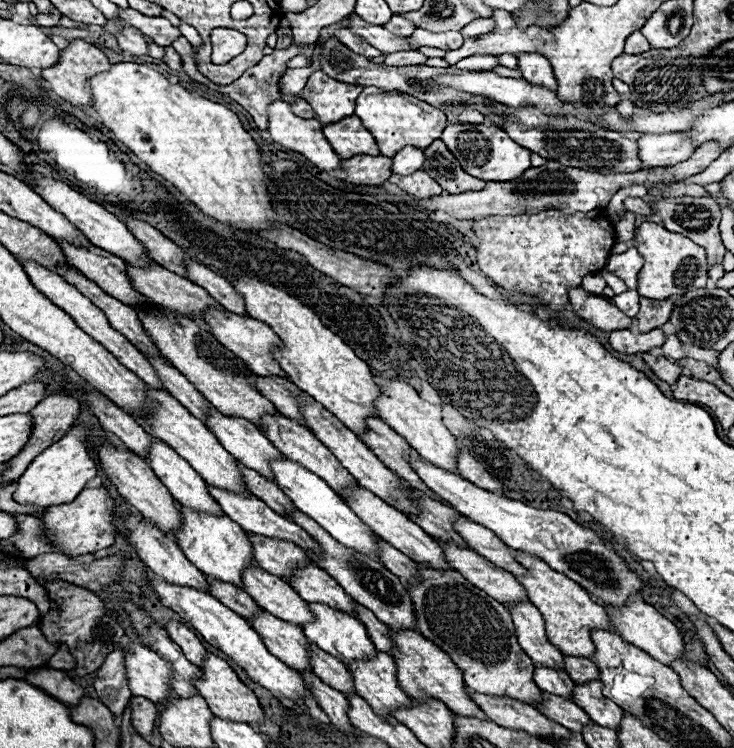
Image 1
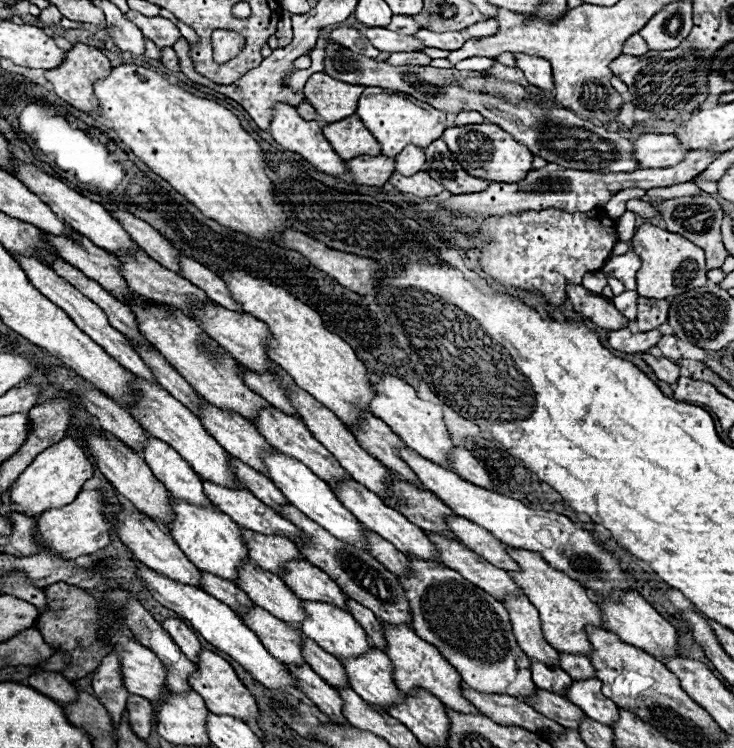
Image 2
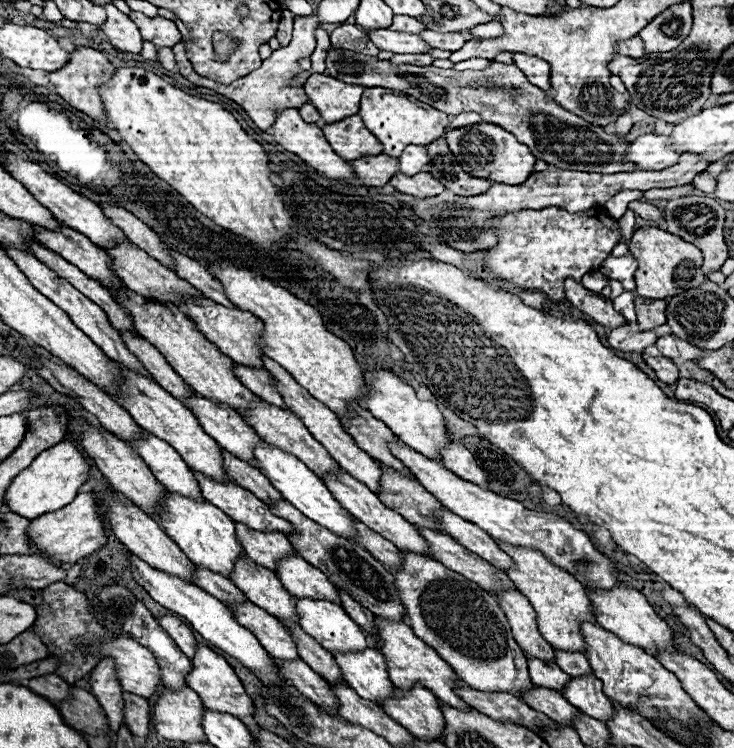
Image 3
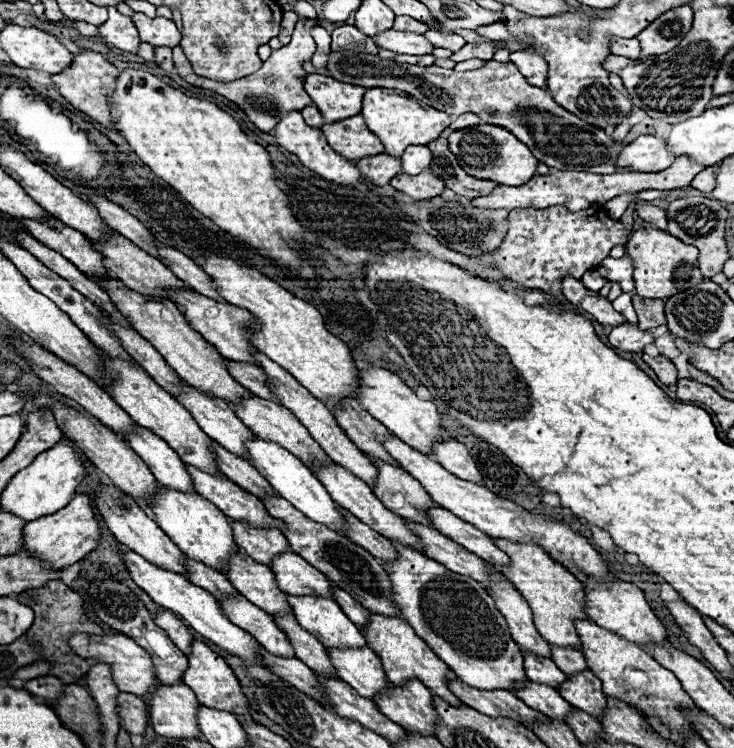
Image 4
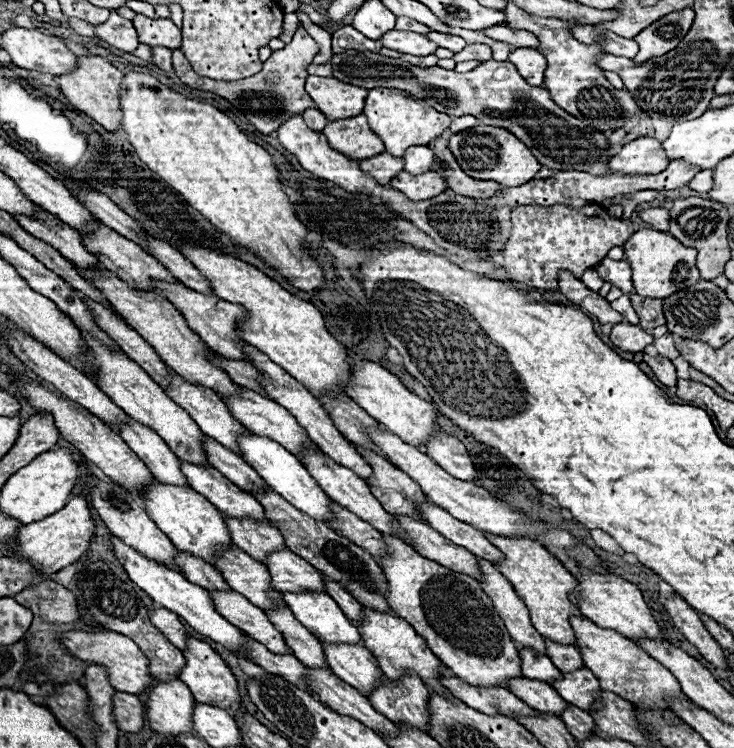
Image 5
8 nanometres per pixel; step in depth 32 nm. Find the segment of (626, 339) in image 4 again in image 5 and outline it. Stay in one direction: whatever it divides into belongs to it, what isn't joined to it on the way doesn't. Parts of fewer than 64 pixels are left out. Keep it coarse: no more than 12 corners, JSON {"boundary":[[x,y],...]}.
{"boundary":[[620,322],[610,340],[624,352],[642,352],[654,338]]}

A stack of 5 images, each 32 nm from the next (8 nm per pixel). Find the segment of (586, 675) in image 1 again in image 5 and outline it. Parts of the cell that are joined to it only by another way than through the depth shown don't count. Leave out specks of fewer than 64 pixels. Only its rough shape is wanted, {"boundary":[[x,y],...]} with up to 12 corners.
{"boundary":[[546,640],[548,658],[560,672],[584,668],[576,646]]}

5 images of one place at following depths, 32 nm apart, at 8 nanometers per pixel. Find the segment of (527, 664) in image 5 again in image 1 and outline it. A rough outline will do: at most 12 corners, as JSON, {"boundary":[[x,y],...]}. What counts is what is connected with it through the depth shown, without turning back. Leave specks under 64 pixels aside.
{"boundary":[[536,666],[534,680],[548,692],[572,698],[574,680],[566,672]]}

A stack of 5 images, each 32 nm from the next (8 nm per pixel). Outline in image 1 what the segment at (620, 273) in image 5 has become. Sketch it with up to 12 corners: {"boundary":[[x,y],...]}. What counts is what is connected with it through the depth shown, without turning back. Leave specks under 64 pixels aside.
{"boundary":[[634,246],[610,256],[604,268],[638,288],[644,258]]}

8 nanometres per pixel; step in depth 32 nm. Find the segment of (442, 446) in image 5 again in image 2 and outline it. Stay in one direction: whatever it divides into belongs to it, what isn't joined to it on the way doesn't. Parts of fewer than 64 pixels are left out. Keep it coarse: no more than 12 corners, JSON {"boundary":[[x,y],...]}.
{"boundary":[[462,446],[450,454],[452,470],[464,480],[494,490],[488,472]]}

